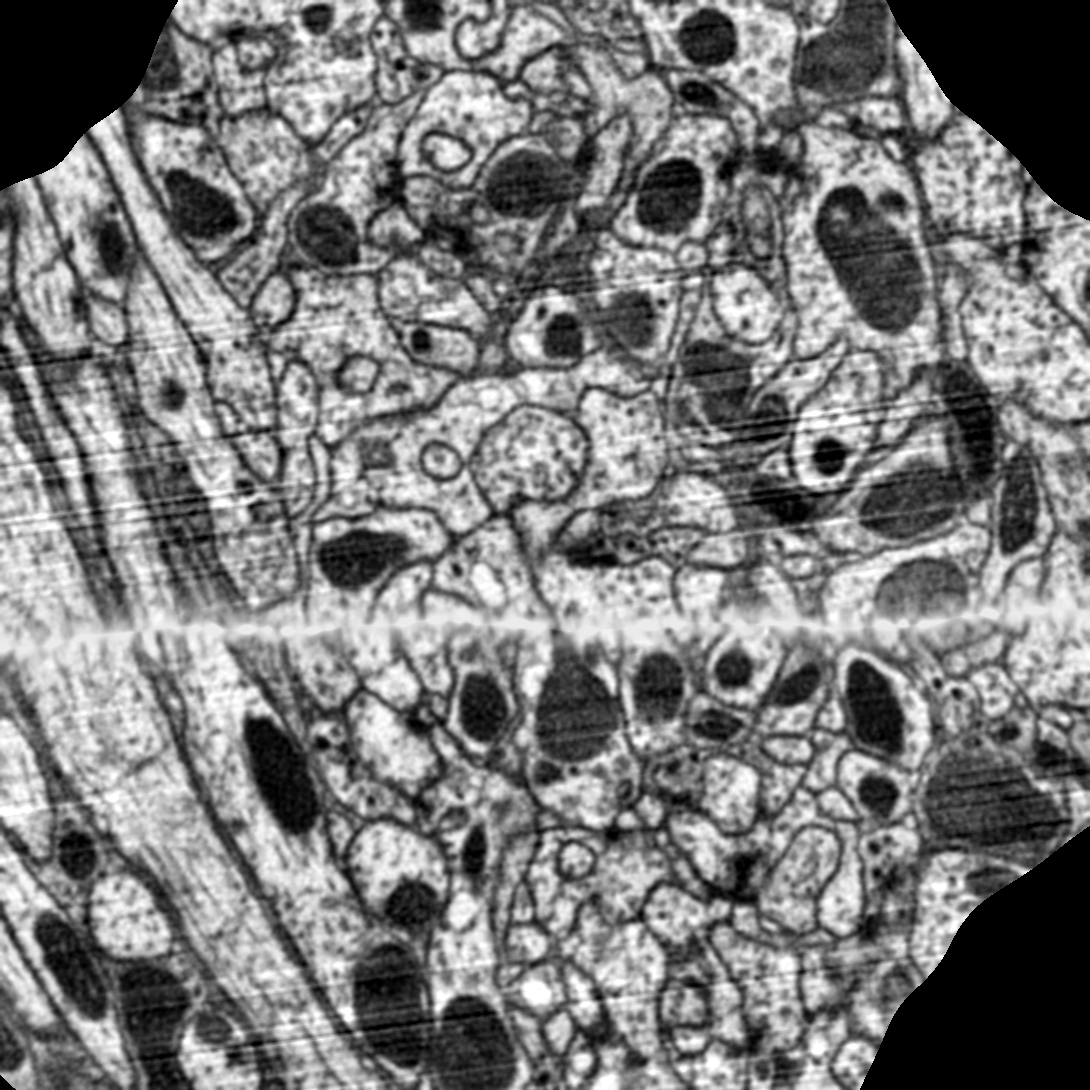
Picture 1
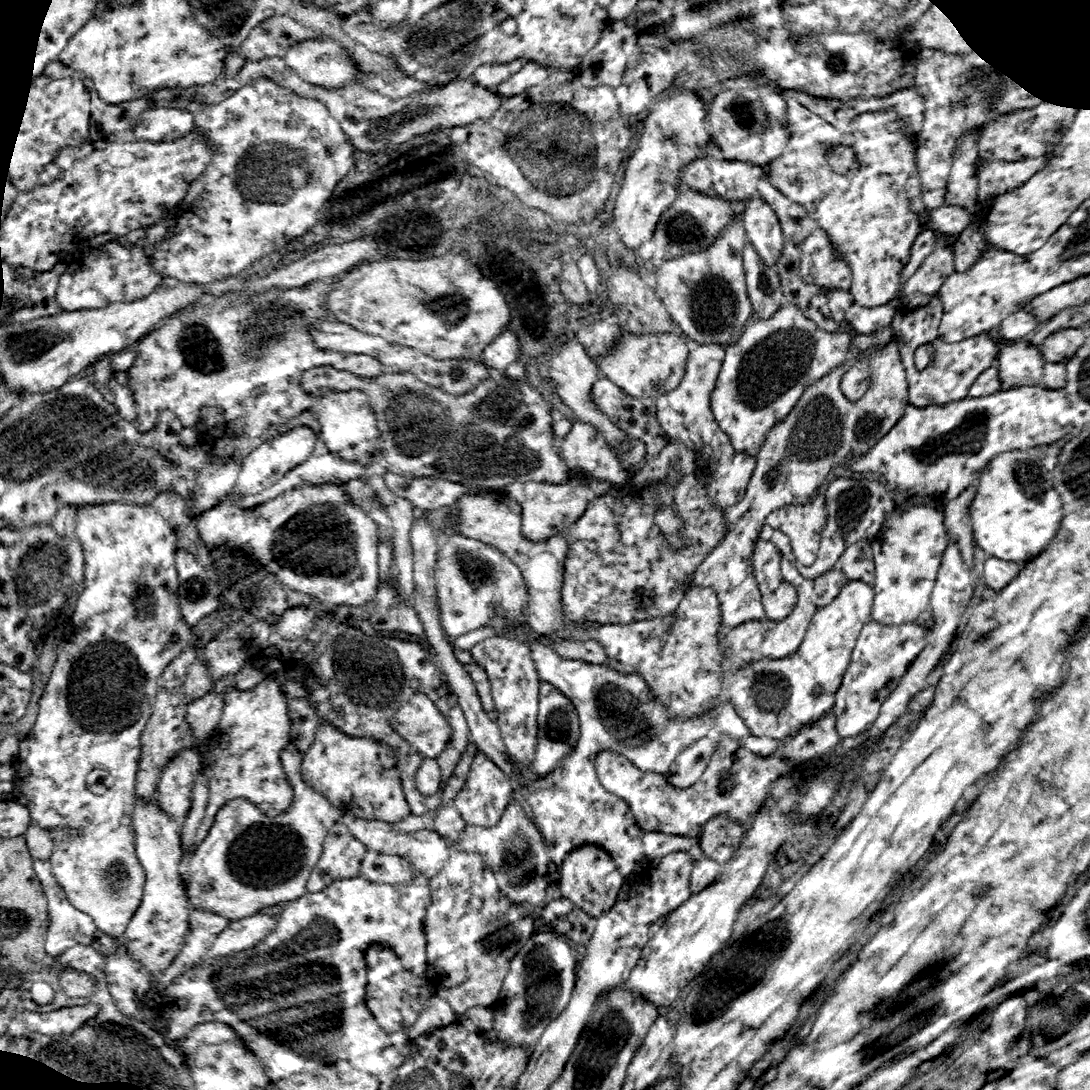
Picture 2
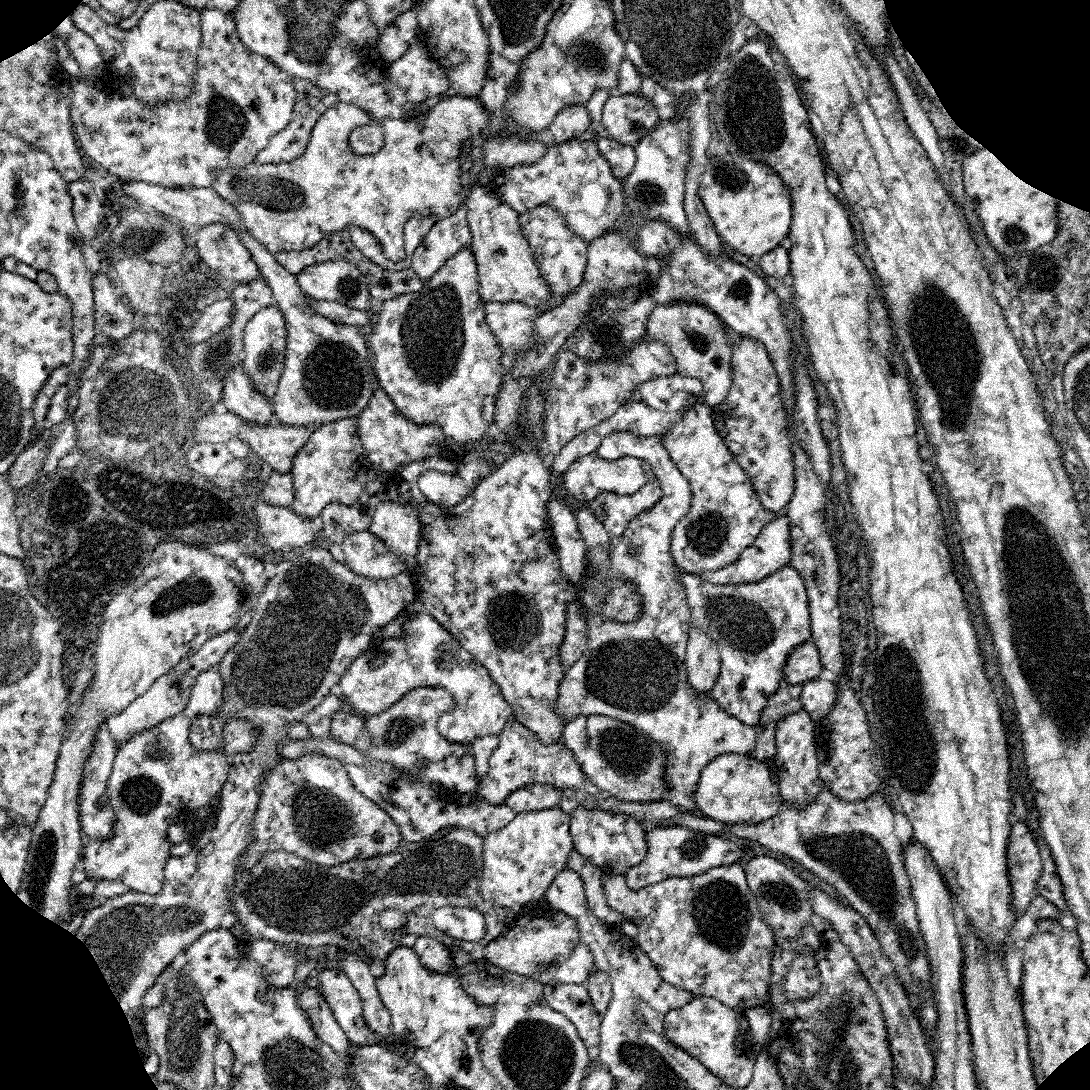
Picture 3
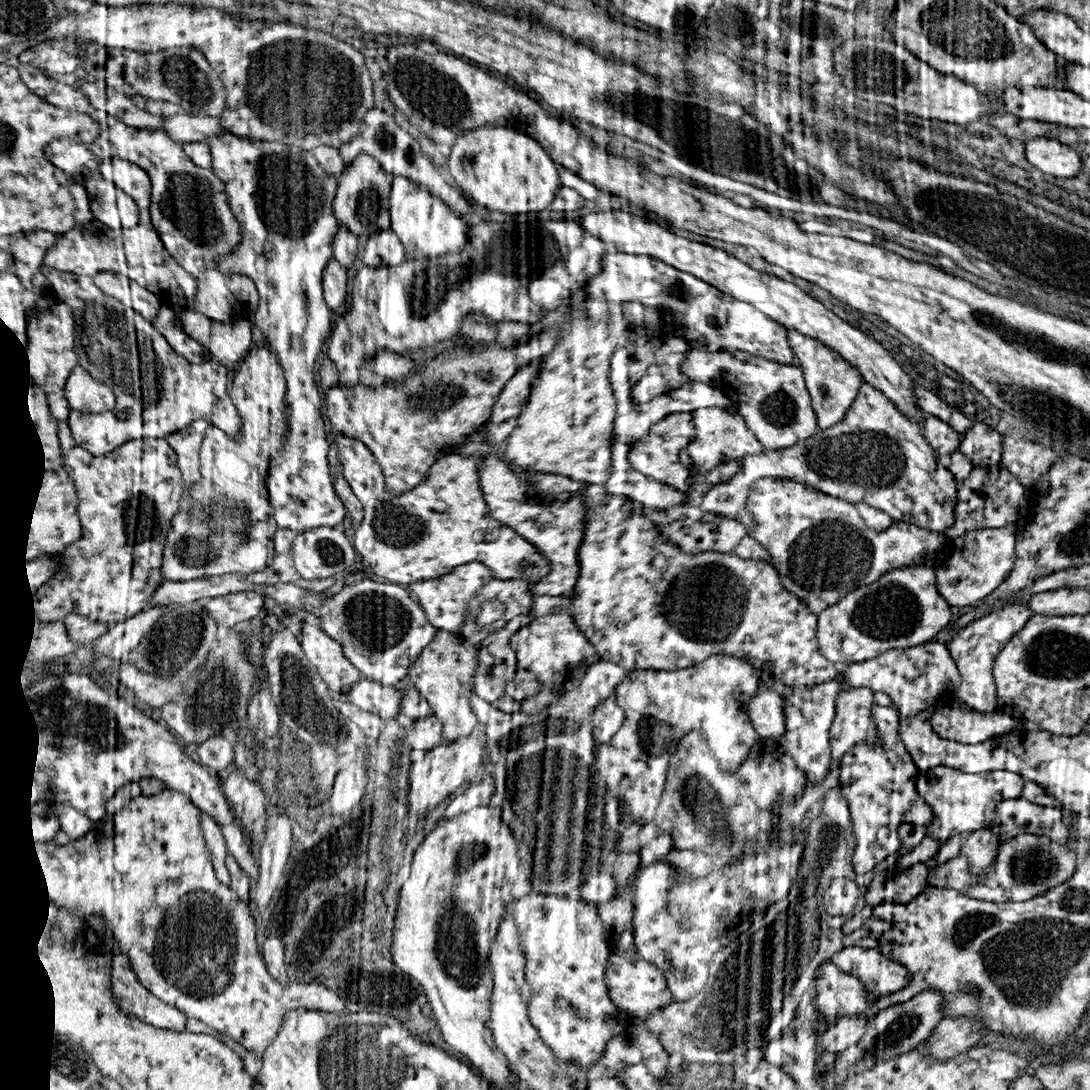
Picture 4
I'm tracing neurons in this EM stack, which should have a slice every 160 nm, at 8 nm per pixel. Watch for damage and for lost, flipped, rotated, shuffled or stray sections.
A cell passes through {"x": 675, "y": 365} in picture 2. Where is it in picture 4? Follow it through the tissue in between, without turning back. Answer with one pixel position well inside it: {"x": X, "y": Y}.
{"x": 441, "y": 673}

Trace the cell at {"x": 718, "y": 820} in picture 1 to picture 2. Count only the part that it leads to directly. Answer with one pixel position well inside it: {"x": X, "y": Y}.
{"x": 817, "y": 263}

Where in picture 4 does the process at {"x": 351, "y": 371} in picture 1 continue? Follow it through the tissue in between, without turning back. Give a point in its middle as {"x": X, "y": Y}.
{"x": 881, "y": 458}

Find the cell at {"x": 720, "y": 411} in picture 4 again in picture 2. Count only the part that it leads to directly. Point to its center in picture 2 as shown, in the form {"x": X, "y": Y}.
{"x": 793, "y": 461}

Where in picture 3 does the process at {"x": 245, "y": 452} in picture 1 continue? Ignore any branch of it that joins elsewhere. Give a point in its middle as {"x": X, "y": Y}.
{"x": 803, "y": 667}

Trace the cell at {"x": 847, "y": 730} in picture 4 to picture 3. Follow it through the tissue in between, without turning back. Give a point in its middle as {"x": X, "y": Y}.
{"x": 537, "y": 797}

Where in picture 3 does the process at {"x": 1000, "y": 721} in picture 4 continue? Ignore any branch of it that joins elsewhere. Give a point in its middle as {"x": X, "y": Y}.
{"x": 592, "y": 876}

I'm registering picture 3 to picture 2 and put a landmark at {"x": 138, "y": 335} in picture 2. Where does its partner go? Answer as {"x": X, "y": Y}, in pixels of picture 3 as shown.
{"x": 76, "y": 835}

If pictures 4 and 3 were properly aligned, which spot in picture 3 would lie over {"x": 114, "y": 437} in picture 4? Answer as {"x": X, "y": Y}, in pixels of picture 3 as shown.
{"x": 264, "y": 45}

